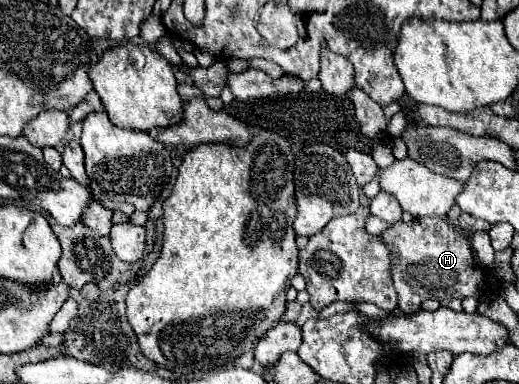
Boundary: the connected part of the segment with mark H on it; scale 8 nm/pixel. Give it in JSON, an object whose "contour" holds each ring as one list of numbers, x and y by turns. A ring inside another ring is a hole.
{"contour":[[416,219,412,223,398,221,382,233,384,243,392,251,392,279,398,293,398,307,404,313,420,309,422,301,436,299,442,305,450,299,466,299,476,295,478,299,494,297,500,287,488,283,486,269,478,263,470,239,458,229,448,225,444,219]]}

